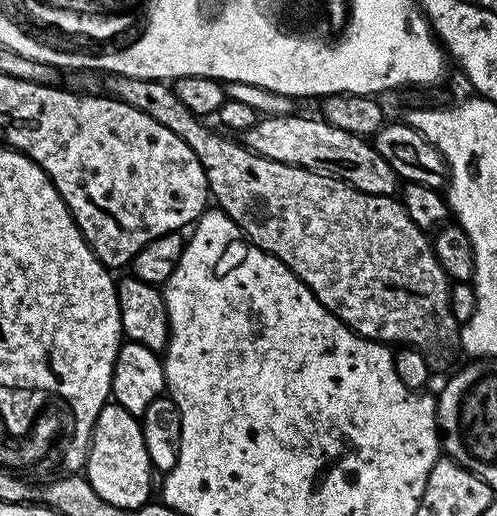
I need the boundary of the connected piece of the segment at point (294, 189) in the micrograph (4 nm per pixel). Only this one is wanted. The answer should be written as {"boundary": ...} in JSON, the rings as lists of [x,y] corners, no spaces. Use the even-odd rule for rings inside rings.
{"boundary":[[[85,71],[70,77],[73,77],[69,82],[67,81],[70,90],[80,91],[86,95],[101,95],[106,93],[116,101],[122,101],[131,107],[135,107],[139,111],[143,111],[143,115],[151,115],[159,123],[163,123],[163,127],[175,131],[175,135],[179,135],[179,139],[183,139],[187,143],[187,147],[191,147],[195,151],[199,163],[203,163],[203,171],[207,175],[209,191],[216,208],[222,209],[227,216],[240,227],[242,234],[244,234],[252,244],[257,245],[263,251],[270,253],[275,259],[279,259],[283,262],[284,265],[314,293],[319,299],[319,303],[323,303],[323,307],[327,307],[327,311],[334,313],[334,315],[336,315],[346,327],[352,329],[358,337],[365,337],[368,341],[379,341],[382,343],[394,343],[393,341],[398,341],[396,343],[398,346],[419,351],[419,355],[423,355],[423,359],[427,359],[430,370],[433,371],[449,368],[449,370],[452,370],[454,366],[458,364],[457,353],[459,354],[459,350],[461,349],[461,325],[455,319],[455,315],[451,311],[451,282],[449,276],[445,274],[443,267],[439,263],[439,259],[435,255],[430,234],[423,232],[415,223],[411,223],[411,215],[407,215],[405,206],[401,204],[396,196],[380,197],[379,195],[371,195],[370,193],[364,193],[355,187],[351,187],[346,181],[331,179],[327,175],[315,175],[315,171],[307,171],[303,167],[291,167],[287,163],[275,163],[275,159],[263,159],[245,148],[240,140],[234,139],[224,132],[221,132],[221,134],[216,133],[213,129],[208,129],[208,127],[205,126],[208,124],[206,124],[202,118],[194,115],[193,112],[181,102],[179,95],[175,95],[172,84],[163,81],[152,81],[151,79],[128,77],[127,75],[119,75],[118,73],[111,73],[105,78],[102,78],[102,76],[95,71]]]}

